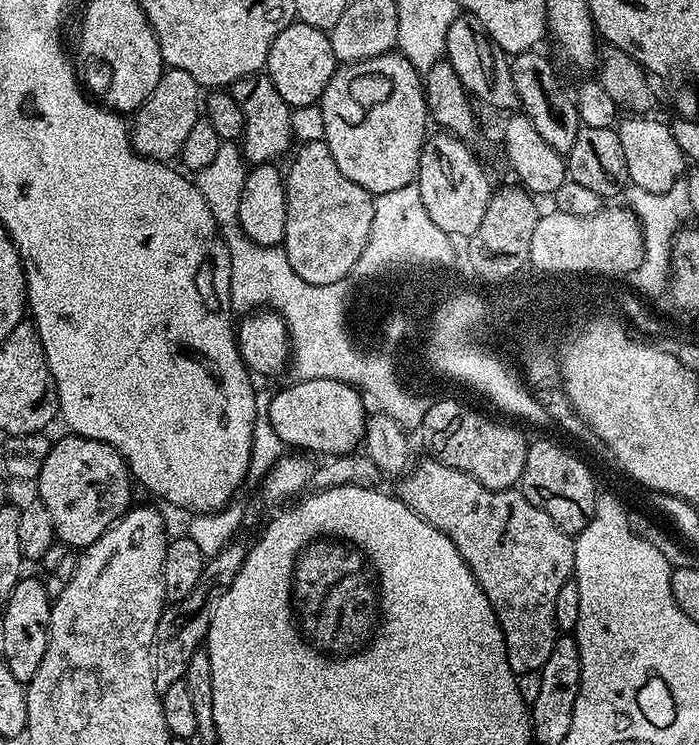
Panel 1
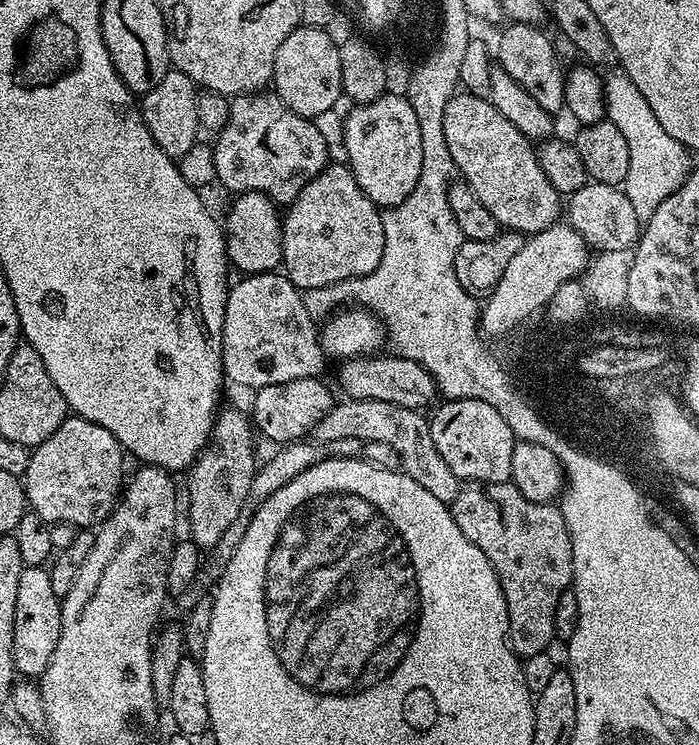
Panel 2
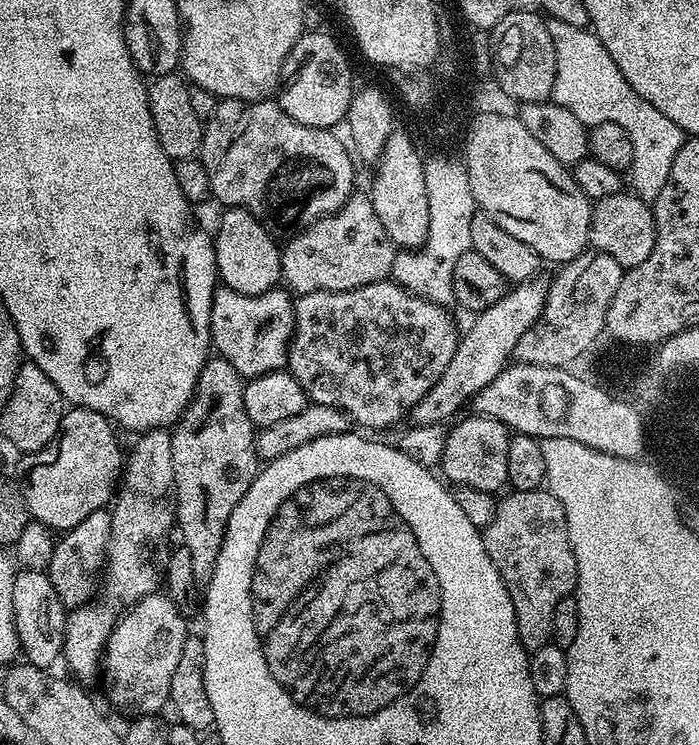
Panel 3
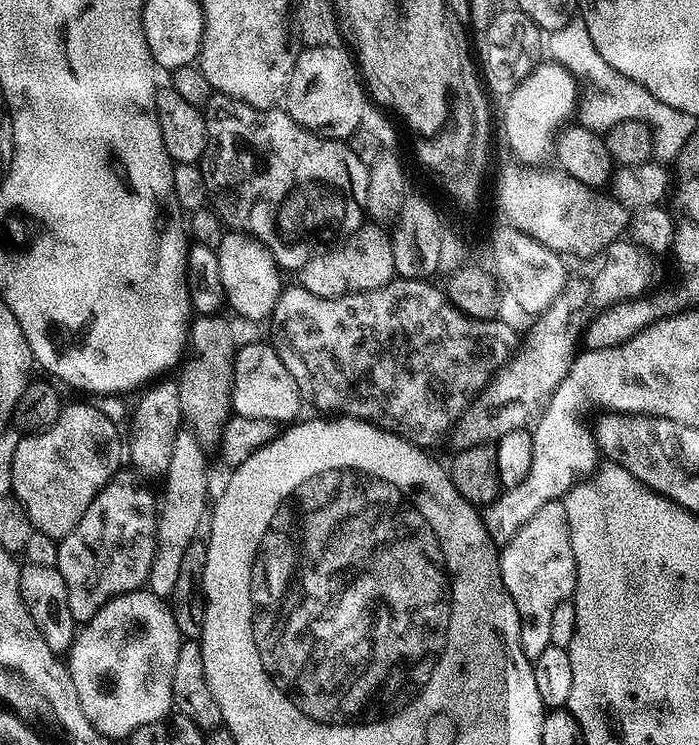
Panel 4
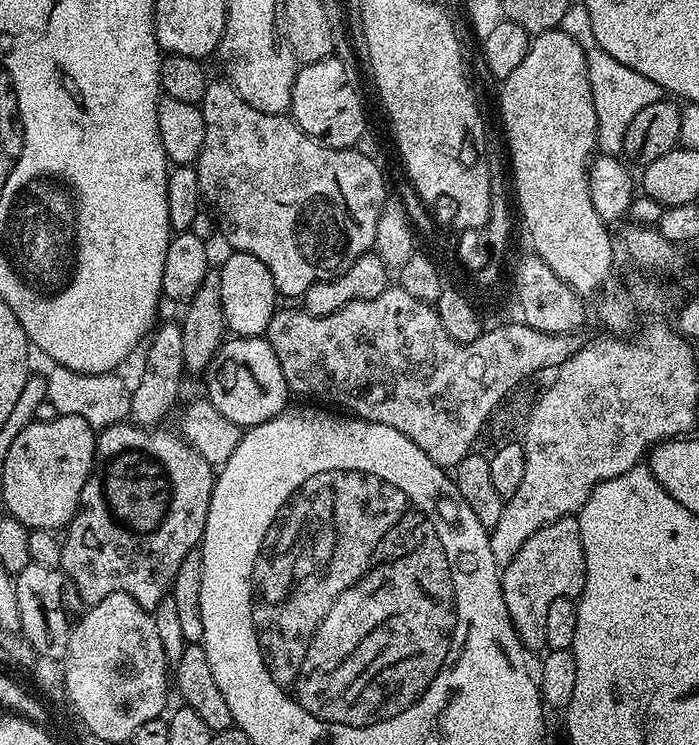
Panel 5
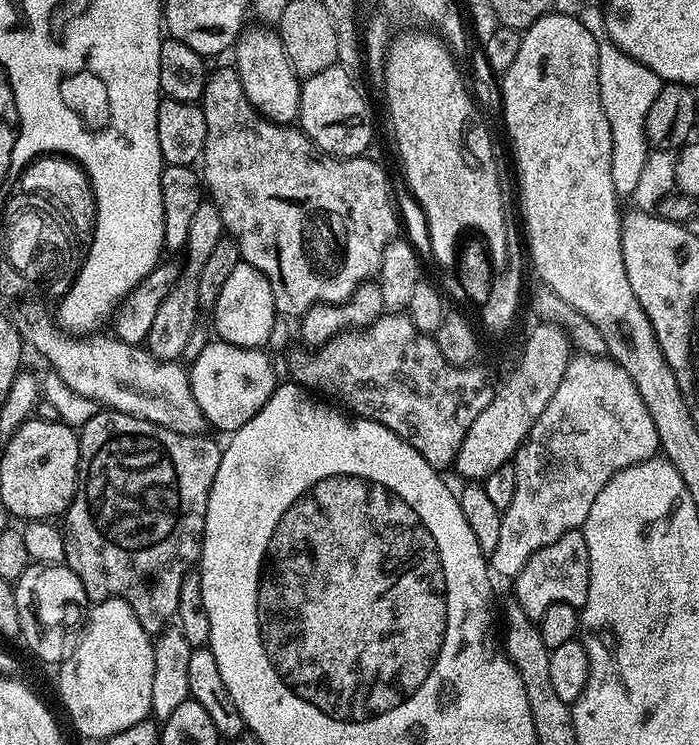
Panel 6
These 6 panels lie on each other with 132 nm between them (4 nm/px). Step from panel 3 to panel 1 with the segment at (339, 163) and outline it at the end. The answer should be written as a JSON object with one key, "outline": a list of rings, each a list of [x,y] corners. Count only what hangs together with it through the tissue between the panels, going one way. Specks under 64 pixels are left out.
{"outline":[[[257,74],[238,78],[230,85],[234,102],[238,102],[240,113],[244,119],[244,135],[242,137],[243,159],[249,165],[271,164],[279,161],[279,156],[291,149],[292,144],[292,116],[293,109],[274,90],[274,82],[266,74]]]}

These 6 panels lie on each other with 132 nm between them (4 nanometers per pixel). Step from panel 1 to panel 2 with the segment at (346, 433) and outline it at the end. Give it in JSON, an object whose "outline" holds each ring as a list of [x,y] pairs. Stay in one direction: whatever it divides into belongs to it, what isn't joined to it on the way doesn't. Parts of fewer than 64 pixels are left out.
{"outline":[[[311,376],[298,378],[294,382],[282,382],[278,386],[266,386],[255,389],[250,419],[255,431],[260,432],[276,446],[303,441],[309,434],[315,433],[318,422],[331,410],[334,403],[332,392],[323,384],[324,380]]]}

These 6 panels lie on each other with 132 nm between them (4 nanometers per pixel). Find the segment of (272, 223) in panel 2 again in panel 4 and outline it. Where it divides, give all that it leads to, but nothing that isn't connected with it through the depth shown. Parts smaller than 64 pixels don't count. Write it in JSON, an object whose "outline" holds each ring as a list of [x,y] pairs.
{"outline":[[[225,231],[220,245],[215,248],[218,274],[222,274],[222,290],[227,307],[233,308],[244,320],[264,320],[271,317],[282,291],[282,269],[270,250],[246,232]]]}

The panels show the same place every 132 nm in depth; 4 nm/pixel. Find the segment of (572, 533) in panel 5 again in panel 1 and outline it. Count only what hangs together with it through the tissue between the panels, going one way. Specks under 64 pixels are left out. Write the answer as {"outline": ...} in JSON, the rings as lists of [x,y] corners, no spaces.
{"outline":[[[424,458],[418,464],[399,477],[398,495],[401,502],[410,506],[414,514],[430,522],[430,526],[442,530],[442,534],[446,534],[446,538],[450,538],[450,542],[458,546],[458,554],[462,554],[466,566],[470,566],[478,586],[482,586],[498,618],[506,642],[510,670],[517,677],[527,672],[539,672],[546,658],[550,658],[550,650],[554,650],[558,635],[554,618],[554,602],[558,598],[558,590],[562,590],[562,586],[574,576],[576,546],[573,537],[564,533],[556,525],[554,518],[546,514],[546,510],[538,510],[538,506],[531,504],[518,490],[503,488],[495,492],[482,486],[482,482],[478,482],[470,474],[454,470],[431,458]]]}

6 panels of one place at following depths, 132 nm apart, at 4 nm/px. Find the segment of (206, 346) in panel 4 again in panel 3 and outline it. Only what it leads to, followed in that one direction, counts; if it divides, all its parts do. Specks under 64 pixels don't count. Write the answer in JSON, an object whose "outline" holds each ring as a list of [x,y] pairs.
{"outline":[[[213,355],[202,366],[202,374],[198,374],[196,389],[192,401],[184,407],[172,433],[172,457],[174,458],[174,524],[178,536],[182,539],[182,547],[190,550],[190,563],[194,570],[194,582],[197,586],[206,586],[214,578],[214,566],[218,562],[218,554],[222,550],[224,535],[230,522],[230,514],[234,514],[234,506],[250,490],[256,473],[262,467],[262,461],[256,455],[256,432],[250,422],[250,414],[246,414],[244,401],[245,377],[230,366],[222,357]]]}

